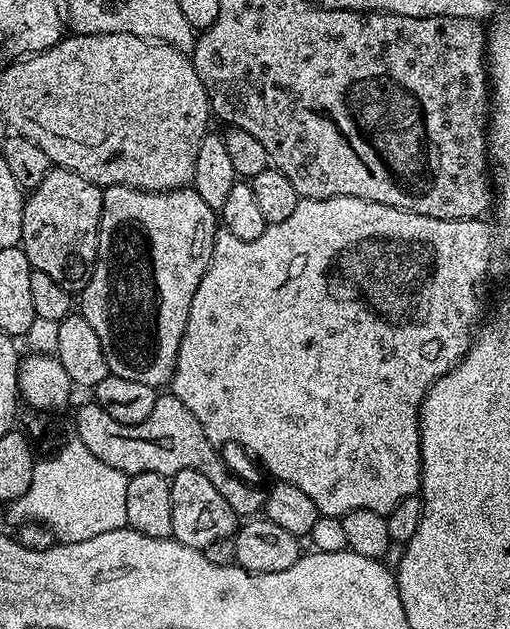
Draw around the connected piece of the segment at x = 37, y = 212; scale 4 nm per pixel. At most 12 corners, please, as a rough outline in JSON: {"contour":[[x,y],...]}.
{"contour":[[51,168],[22,203],[22,251],[80,292],[103,187]]}

